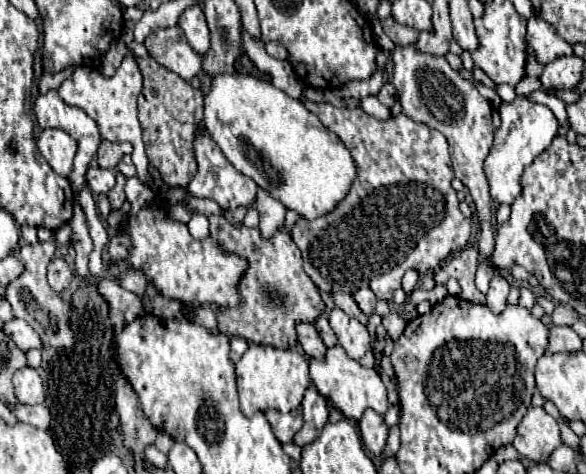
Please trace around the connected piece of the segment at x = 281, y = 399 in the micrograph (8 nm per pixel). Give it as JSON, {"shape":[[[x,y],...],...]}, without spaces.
{"shape":[[[251,343],[245,355],[235,363],[235,373],[241,411],[245,417],[251,417],[255,411],[267,409],[277,409],[281,413],[299,409],[303,393],[311,385],[309,363],[301,353],[291,349],[275,349],[269,345]]]}

